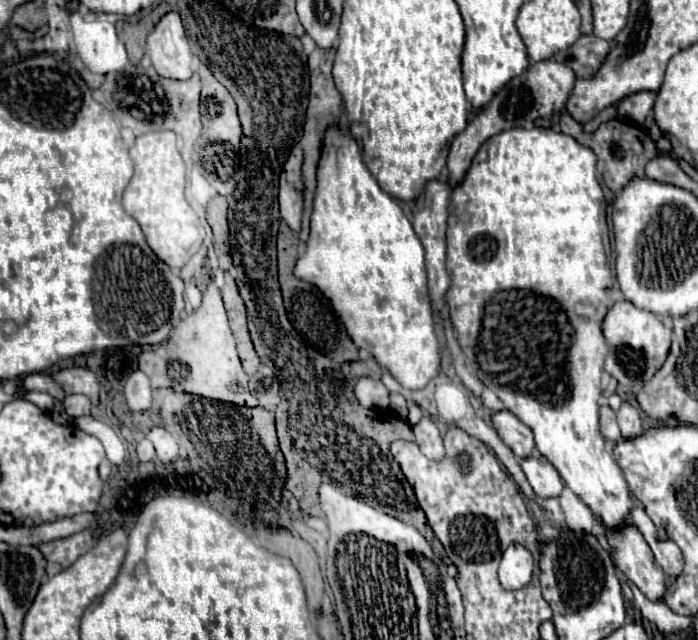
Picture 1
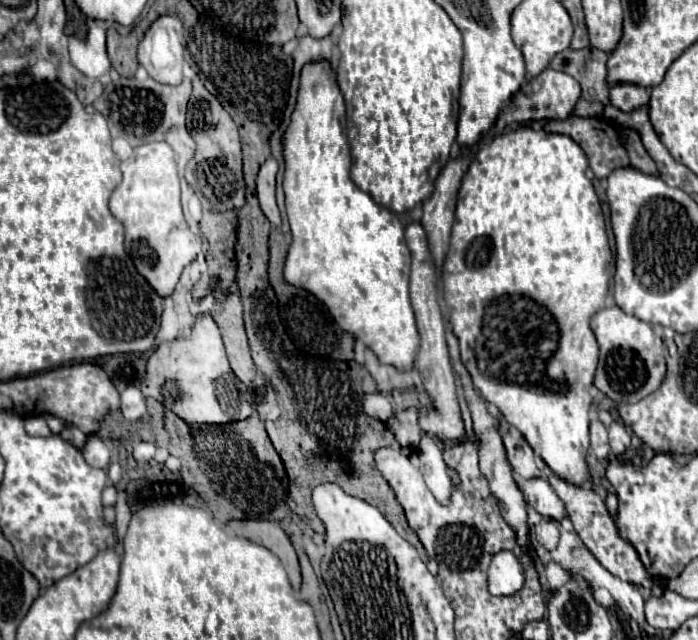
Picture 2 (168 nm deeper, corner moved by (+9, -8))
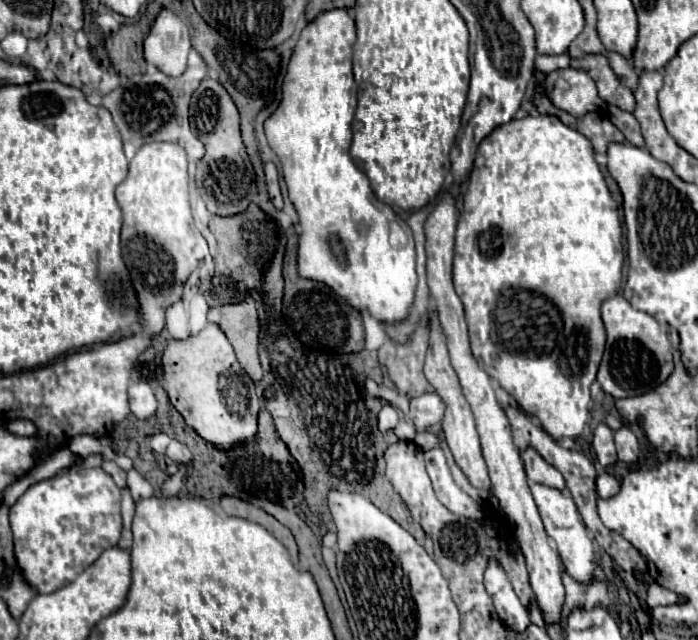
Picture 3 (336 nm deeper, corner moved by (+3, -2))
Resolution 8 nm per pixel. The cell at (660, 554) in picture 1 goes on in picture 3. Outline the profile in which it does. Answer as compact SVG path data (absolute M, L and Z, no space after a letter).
M608 473L598 475L598 479L596 479L596 493L598 493L598 497L608 499L608 497L616 495L618 491L620 491L620 483L612 475L608 475Z

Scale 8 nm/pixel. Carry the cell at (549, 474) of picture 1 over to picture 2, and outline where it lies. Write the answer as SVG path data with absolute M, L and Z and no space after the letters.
M534 477L534 479L526 479L520 487L524 499L528 505L532 505L540 515L544 517L552 517L556 521L560 521L562 517L566 517L564 511L564 503L558 499L558 495L554 493L554 489L550 487L550 483L542 477Z

